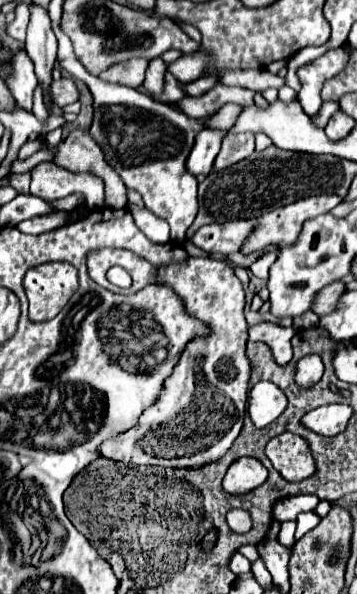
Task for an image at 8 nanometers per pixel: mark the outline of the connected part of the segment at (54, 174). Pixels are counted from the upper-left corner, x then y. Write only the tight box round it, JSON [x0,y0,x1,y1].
[31,163,105,209]

